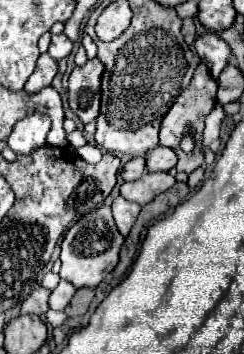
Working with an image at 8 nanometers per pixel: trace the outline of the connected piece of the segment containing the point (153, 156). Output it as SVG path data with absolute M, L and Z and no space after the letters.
M156 146L146 154L146 168L150 172L162 172L174 166L176 166L176 154L166 146Z

